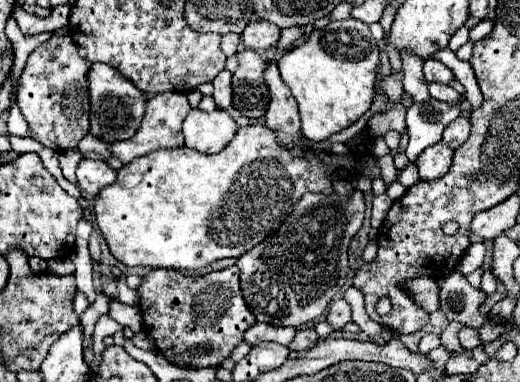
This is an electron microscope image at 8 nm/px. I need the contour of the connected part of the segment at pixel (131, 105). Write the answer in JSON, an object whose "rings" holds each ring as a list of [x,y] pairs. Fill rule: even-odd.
{"rings":[[[92,63],[92,69],[88,73],[88,83],[90,83],[90,105],[92,105],[90,107],[92,135],[106,143],[128,141],[130,137],[134,137],[144,117],[148,101],[144,93],[138,87],[134,87],[132,81],[122,77],[116,69],[112,69],[106,63]]]}

